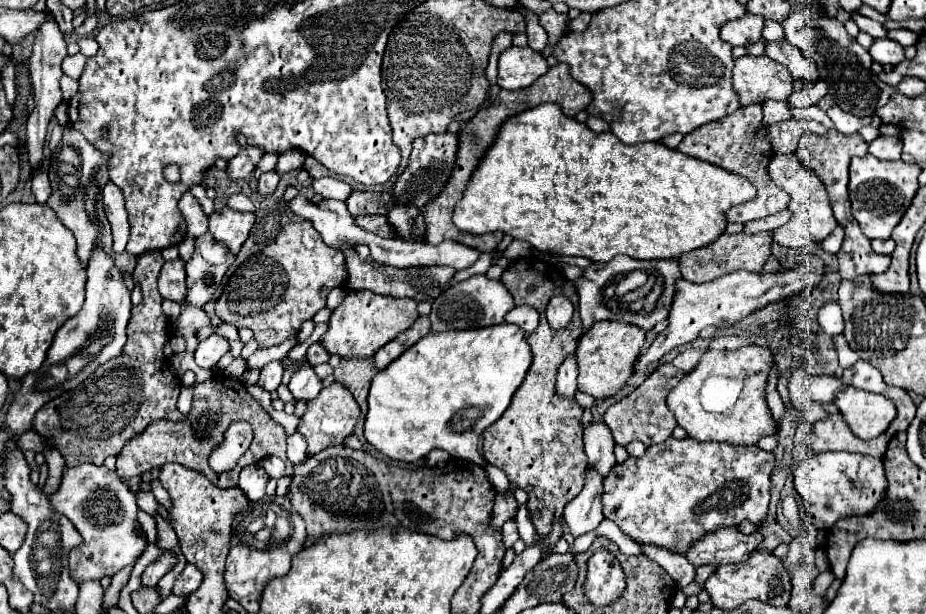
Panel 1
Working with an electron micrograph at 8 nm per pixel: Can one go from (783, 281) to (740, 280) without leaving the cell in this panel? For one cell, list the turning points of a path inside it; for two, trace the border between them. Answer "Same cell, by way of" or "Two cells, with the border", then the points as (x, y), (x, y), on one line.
Same cell, by way of (766, 285), (755, 283)

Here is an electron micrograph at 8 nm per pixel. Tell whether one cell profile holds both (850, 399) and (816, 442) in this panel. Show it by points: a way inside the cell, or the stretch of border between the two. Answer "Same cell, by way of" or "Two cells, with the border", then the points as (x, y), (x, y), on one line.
Two cells, with the border (839, 415), (845, 418), (846, 424), (849, 424), (851, 431), (861, 439), (869, 440), (879, 438), (883, 433), (887, 432)

